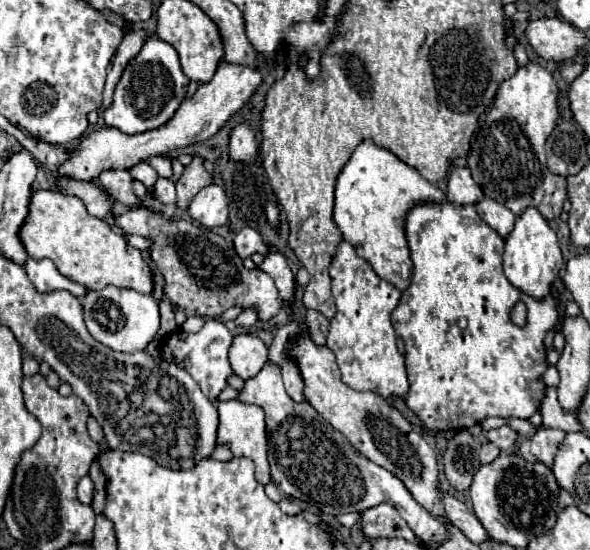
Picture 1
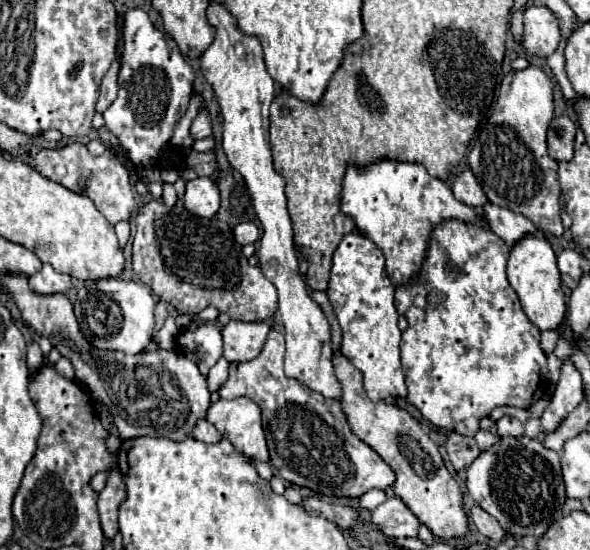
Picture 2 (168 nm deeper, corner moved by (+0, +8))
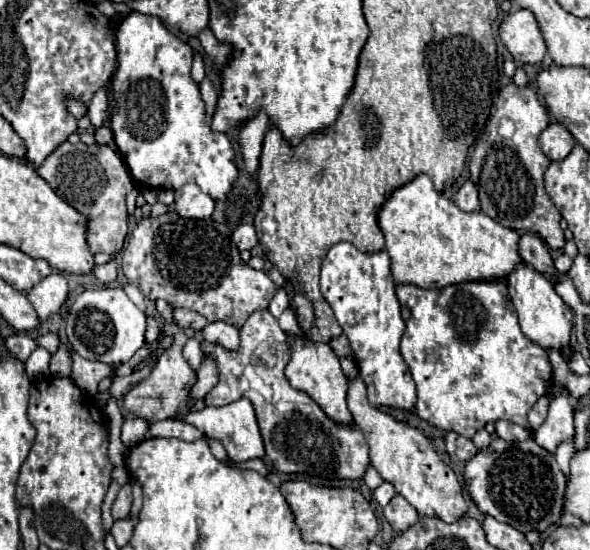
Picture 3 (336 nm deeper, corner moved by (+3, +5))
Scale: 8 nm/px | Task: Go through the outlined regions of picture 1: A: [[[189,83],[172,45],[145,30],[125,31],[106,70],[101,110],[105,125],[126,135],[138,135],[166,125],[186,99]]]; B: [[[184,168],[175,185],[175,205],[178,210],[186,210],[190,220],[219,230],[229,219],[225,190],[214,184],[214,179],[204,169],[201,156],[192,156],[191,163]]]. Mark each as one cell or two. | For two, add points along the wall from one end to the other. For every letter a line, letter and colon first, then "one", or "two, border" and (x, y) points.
A: two, border (150, 36), (142, 42), (141, 48), (123, 69), (114, 88), (111, 104), (102, 110)
B: two, border (213, 184), (204, 186), (192, 198), (186, 210)

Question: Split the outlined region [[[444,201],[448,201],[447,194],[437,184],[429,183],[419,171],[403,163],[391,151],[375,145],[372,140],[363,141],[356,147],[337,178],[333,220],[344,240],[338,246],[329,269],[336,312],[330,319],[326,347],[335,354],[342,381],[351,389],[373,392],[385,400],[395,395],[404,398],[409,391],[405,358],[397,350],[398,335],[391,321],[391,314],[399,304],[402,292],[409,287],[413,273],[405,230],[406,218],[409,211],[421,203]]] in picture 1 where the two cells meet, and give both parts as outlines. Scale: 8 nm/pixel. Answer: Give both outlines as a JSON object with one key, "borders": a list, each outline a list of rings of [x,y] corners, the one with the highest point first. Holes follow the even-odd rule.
{"borders":[[[[366,140],[356,147],[337,178],[333,220],[341,230],[343,239],[353,245],[357,256],[365,259],[381,279],[403,292],[409,287],[413,273],[413,263],[405,230],[407,215],[413,207],[421,203],[444,203],[444,201],[448,201],[447,194],[439,189],[437,184],[429,183],[419,171],[403,163],[391,151],[375,145],[372,140]]],[[[345,240],[335,252],[329,274],[336,312],[333,319],[330,319],[326,347],[329,347],[335,354],[342,381],[351,389],[356,389],[358,392],[373,392],[385,400],[395,395],[401,398],[406,397],[409,391],[409,382],[407,380],[405,358],[397,350],[398,335],[396,335],[391,321],[391,314],[399,304],[402,292],[391,283],[381,279],[379,275],[376,275],[374,269],[370,268],[370,264],[362,257],[357,256],[353,245]]]]}

